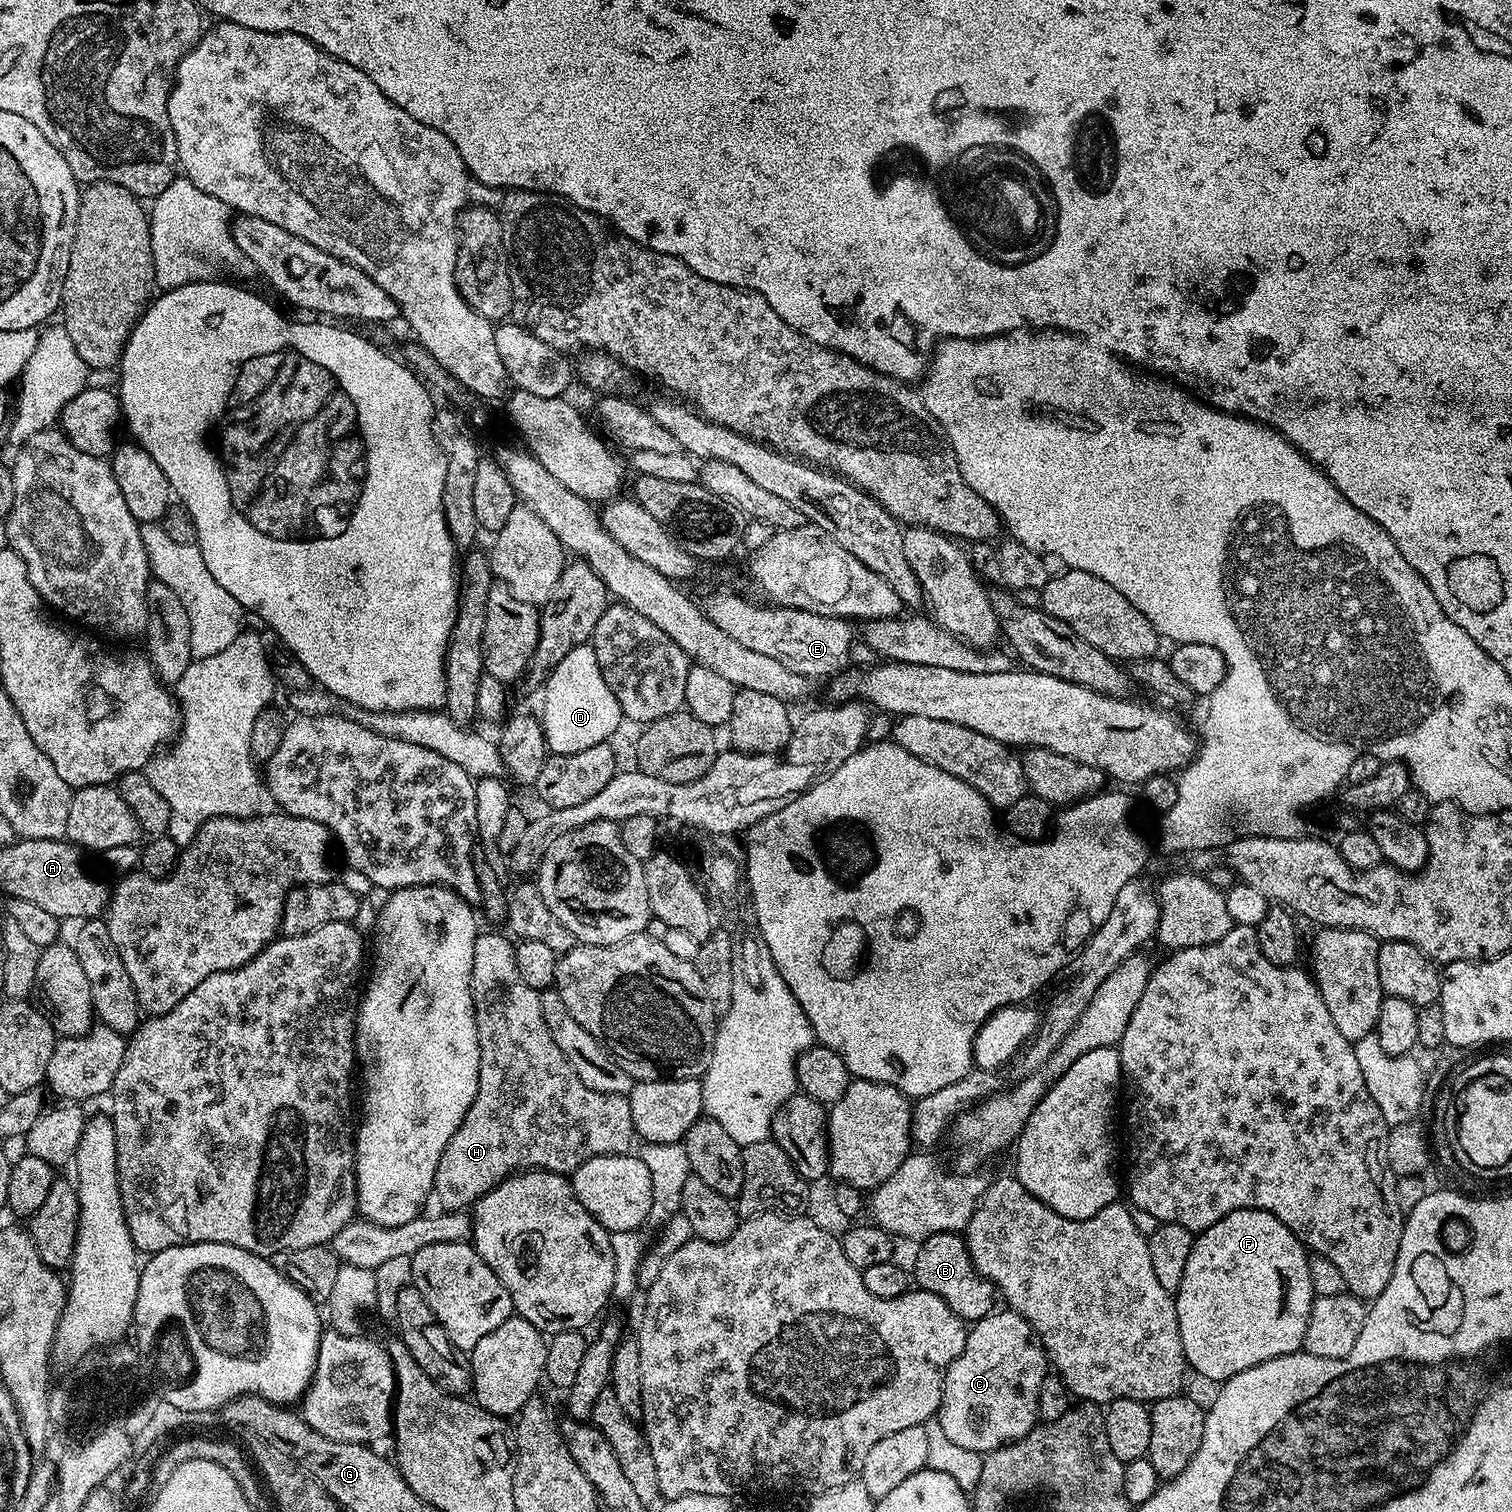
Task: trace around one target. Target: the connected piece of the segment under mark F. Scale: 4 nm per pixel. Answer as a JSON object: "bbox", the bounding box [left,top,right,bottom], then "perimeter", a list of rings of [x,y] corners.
{"bbox":[1174,1208,1314,1382],"perimeter":[[[1257,1208],[1234,1210],[1230,1214],[1226,1214],[1226,1218],[1214,1222],[1214,1226],[1210,1226],[1204,1232],[1199,1233],[1193,1239],[1190,1256],[1186,1258],[1186,1270],[1180,1283],[1180,1289],[1174,1294],[1178,1330],[1182,1338],[1182,1350],[1184,1351],[1187,1367],[1191,1371],[1193,1368],[1198,1375],[1205,1376],[1208,1380],[1223,1382],[1231,1378],[1234,1374],[1242,1374],[1242,1370],[1250,1370],[1270,1358],[1278,1358],[1291,1352],[1301,1351],[1304,1346],[1304,1335],[1306,1334],[1306,1326],[1308,1325],[1314,1299],[1312,1283],[1310,1282],[1308,1257],[1309,1255],[1306,1253],[1304,1245],[1300,1243],[1300,1239],[1280,1219],[1274,1214],[1263,1212]]]}

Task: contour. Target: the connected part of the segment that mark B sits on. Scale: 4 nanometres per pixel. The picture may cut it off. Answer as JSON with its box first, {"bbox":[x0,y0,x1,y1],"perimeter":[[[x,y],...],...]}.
{"bbox":[914,1232,994,1322],"perimeter":[[[954,1232],[934,1234],[930,1238],[919,1241],[916,1252],[916,1276],[914,1272],[914,1284],[917,1289],[934,1294],[954,1310],[954,1314],[965,1322],[975,1322],[982,1319],[993,1311],[992,1296],[994,1297],[993,1285],[989,1284],[972,1265],[972,1259],[968,1257],[968,1246],[964,1243],[963,1235]]]}

